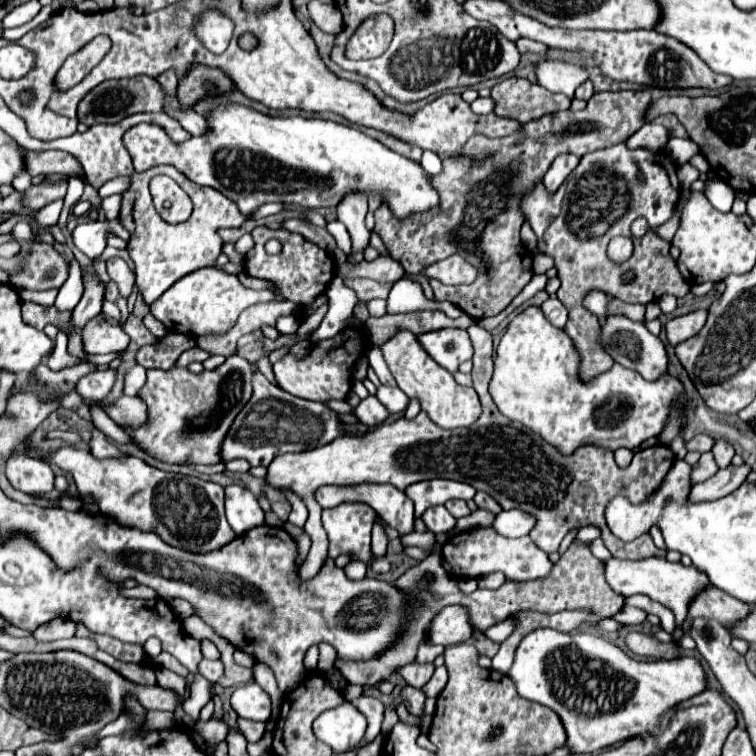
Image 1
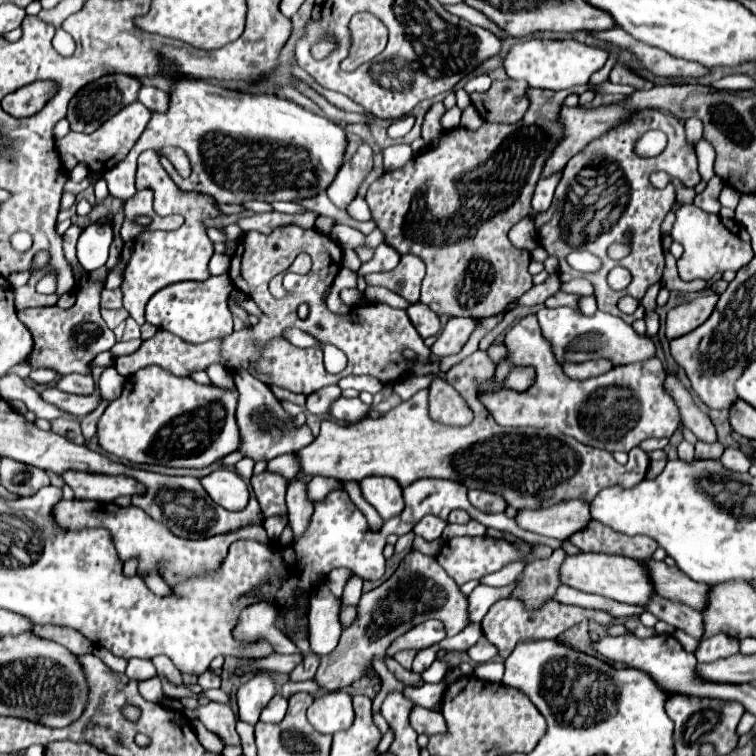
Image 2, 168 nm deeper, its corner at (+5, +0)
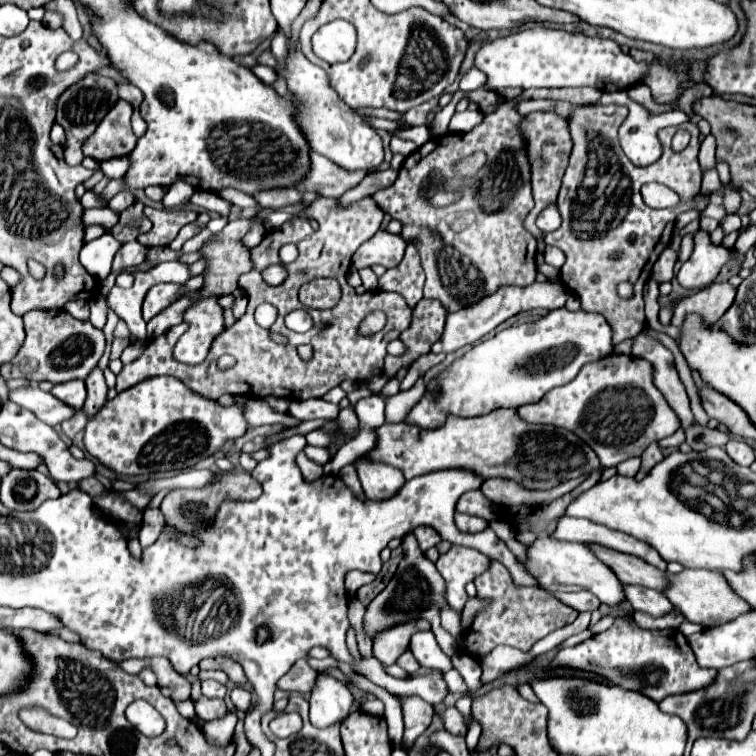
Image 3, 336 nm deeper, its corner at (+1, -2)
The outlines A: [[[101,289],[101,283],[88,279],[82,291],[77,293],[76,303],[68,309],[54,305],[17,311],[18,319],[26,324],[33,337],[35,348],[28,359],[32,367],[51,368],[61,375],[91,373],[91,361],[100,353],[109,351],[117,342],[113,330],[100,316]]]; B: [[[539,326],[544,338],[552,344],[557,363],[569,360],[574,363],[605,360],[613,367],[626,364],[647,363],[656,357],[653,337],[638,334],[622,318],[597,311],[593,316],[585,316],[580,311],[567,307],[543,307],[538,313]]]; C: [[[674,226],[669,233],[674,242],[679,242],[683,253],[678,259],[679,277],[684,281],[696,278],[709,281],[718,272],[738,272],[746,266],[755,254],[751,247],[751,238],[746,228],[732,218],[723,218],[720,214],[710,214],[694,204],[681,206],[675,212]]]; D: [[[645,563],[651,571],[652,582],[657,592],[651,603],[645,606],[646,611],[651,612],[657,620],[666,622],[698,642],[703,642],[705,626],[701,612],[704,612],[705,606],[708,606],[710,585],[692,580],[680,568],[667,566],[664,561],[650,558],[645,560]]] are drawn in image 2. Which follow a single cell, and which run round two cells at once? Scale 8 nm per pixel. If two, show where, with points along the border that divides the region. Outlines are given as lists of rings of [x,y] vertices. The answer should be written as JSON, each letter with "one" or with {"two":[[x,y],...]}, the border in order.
{"A":"one","B":"one","C":"one","D":{"two":[[657,595],[672,599],[675,602],[685,603],[700,612]]}}

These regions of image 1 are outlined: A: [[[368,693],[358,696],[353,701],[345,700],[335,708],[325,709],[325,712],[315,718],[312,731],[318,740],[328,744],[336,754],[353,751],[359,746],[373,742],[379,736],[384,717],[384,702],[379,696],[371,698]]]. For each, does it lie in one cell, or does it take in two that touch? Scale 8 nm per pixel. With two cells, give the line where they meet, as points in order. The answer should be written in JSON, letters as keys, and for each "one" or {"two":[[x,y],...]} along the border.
{"A":{"two":[[352,701],[366,720],[366,728],[360,743],[361,745]]}}

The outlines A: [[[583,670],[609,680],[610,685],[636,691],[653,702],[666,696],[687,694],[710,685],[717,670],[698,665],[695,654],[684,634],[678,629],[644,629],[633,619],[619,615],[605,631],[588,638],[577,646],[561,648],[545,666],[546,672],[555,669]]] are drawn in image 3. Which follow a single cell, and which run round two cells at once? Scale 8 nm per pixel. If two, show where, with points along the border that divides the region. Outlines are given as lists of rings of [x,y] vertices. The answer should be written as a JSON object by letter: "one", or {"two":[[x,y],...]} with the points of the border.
{"A":"one"}

